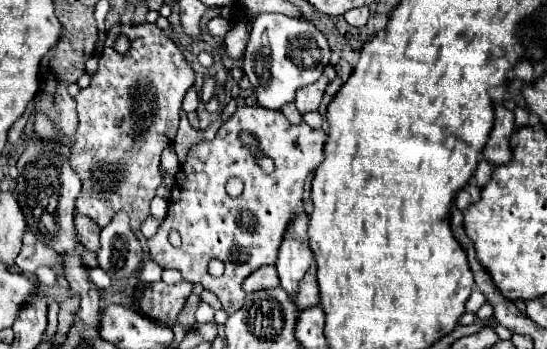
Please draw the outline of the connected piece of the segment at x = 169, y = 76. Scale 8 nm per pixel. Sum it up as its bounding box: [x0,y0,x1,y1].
[69,25,195,231]

